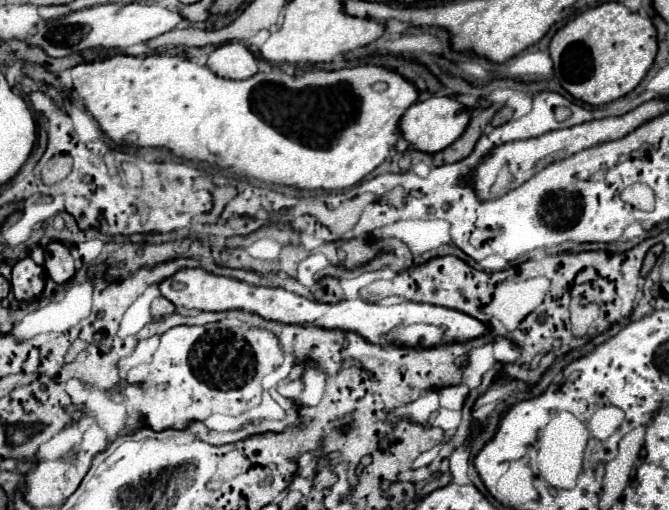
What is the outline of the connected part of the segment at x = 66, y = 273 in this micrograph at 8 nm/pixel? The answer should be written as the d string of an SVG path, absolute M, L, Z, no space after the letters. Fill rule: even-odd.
M52 240L44 250L44 268L48 276L58 284L68 282L76 272L70 250L62 242L56 242L56 240Z

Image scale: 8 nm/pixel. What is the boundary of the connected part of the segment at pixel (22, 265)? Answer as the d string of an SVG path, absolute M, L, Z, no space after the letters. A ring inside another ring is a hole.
M30 256L18 260L12 266L12 292L18 300L34 300L44 290L46 272L42 266L38 266Z

